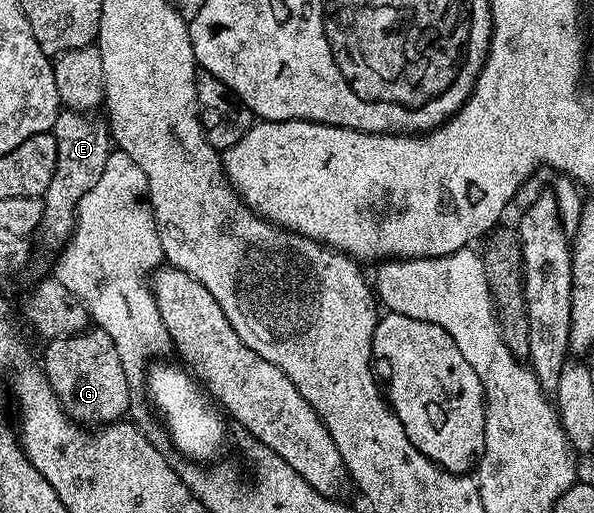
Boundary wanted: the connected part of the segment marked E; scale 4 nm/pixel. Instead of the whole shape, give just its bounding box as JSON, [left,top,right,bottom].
[39,109,111,247]

